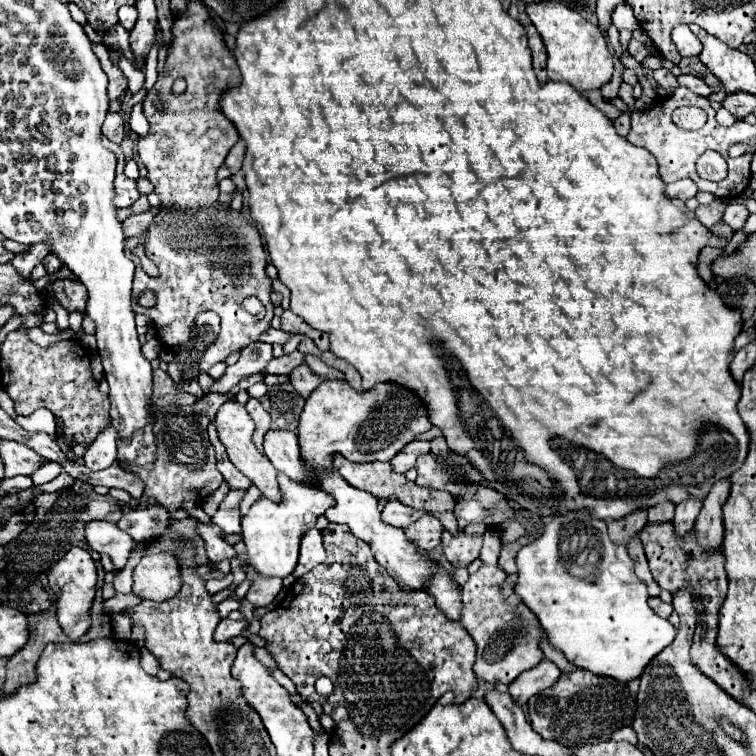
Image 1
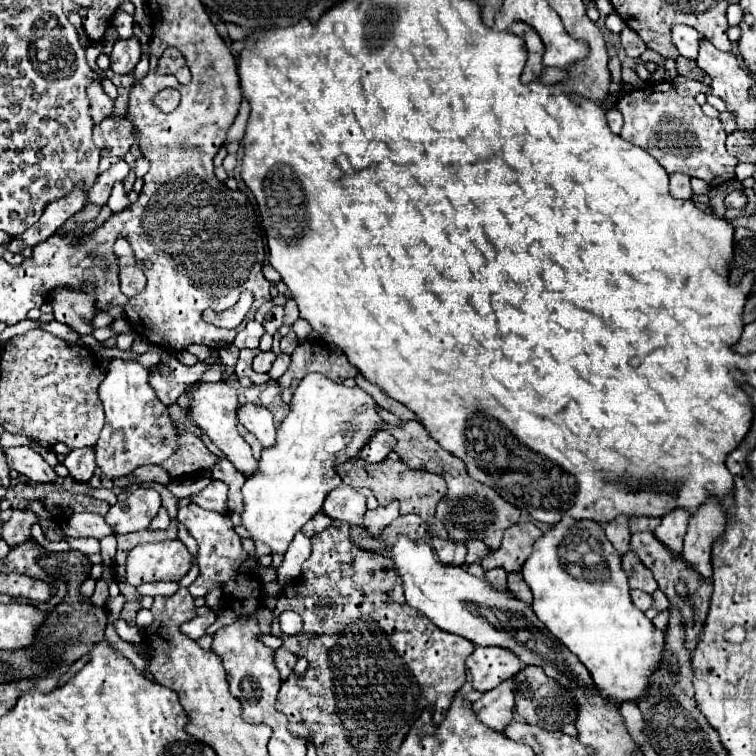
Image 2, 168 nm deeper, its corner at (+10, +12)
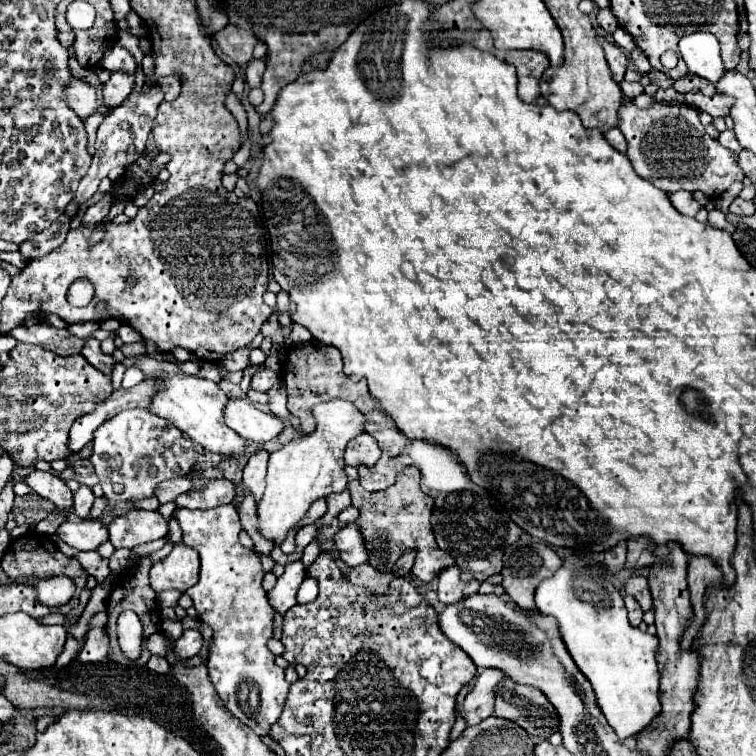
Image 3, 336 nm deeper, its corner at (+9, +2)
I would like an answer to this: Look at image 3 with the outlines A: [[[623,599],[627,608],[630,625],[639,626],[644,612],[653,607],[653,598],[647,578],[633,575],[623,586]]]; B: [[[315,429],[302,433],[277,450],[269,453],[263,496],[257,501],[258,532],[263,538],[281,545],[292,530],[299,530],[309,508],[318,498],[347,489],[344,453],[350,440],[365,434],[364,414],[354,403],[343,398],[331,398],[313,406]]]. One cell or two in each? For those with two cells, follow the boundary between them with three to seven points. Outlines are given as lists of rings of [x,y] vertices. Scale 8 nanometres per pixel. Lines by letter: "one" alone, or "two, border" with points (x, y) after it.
A: two, border (623, 595), (631, 595), (643, 612)
B: one

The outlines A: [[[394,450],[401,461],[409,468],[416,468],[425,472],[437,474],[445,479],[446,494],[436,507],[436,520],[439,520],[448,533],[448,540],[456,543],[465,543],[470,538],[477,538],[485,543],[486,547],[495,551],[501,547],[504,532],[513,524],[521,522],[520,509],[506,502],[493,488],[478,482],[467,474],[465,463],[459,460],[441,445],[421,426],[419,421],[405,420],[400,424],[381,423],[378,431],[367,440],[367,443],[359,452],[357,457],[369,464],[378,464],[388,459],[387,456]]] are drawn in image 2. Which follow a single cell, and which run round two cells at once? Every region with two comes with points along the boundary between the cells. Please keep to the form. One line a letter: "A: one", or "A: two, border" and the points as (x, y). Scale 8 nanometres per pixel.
A: two, border (378, 430), (385, 429), (394, 437), (396, 441), (394, 449)

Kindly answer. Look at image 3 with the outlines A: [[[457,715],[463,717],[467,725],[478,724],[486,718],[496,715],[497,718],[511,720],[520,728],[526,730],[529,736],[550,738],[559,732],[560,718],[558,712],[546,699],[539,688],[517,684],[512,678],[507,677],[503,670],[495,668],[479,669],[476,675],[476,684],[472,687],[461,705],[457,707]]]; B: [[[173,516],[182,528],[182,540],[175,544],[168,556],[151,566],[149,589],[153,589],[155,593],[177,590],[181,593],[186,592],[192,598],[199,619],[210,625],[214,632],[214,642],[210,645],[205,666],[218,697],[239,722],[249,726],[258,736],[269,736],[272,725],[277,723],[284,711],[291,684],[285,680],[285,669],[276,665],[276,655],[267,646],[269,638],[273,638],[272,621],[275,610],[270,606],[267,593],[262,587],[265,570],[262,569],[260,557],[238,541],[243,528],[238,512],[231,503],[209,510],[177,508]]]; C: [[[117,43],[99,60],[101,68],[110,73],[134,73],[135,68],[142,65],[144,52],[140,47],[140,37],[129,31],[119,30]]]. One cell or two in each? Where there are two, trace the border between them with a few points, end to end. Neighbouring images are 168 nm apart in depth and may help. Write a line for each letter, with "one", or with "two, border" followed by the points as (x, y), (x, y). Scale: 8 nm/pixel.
A: two, border (506, 676), (494, 694), (493, 714)
B: two, border (180, 541), (191, 547), (198, 554), (199, 558), (197, 581), (185, 591)
C: two, border (116, 44), (125, 47), (137, 64)

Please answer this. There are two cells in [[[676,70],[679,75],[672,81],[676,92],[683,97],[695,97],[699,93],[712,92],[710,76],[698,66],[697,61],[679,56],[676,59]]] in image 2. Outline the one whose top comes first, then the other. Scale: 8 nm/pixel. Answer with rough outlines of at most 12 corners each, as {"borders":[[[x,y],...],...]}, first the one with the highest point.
{"borders":[[[676,59],[679,75],[702,82],[712,83],[710,76],[698,66],[697,61]],[[677,75],[672,81],[676,92],[683,97],[709,94],[711,86]]]}

